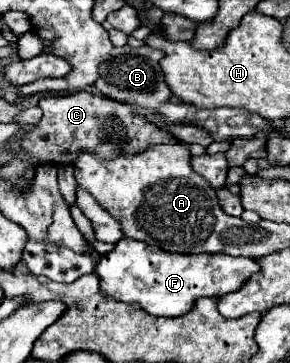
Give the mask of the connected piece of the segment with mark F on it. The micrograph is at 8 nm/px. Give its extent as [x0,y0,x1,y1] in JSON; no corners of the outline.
[95,239,259,317]

